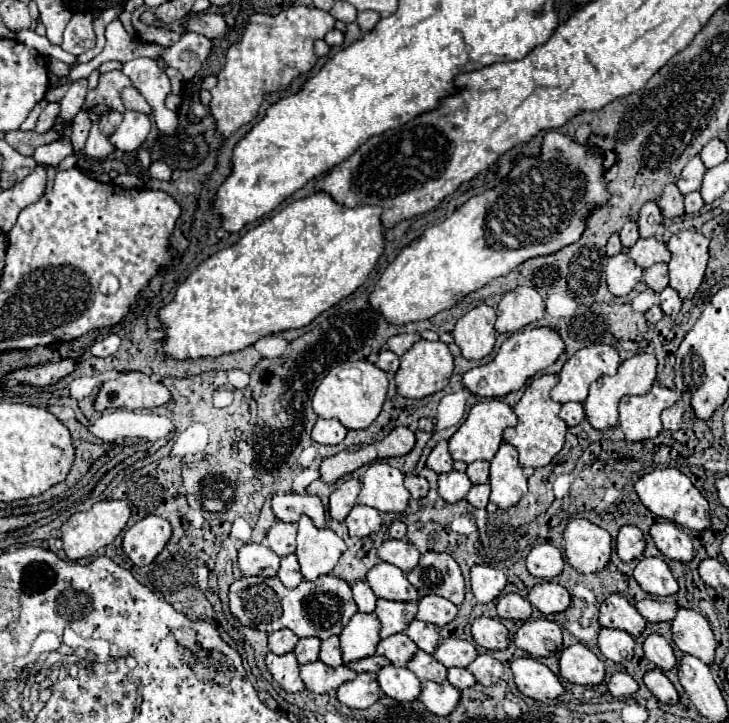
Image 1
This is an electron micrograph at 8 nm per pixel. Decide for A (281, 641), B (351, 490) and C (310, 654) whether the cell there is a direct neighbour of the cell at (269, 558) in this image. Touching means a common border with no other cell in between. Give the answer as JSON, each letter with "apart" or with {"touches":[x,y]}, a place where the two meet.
{"A":"apart","B":"apart","C":"apart"}

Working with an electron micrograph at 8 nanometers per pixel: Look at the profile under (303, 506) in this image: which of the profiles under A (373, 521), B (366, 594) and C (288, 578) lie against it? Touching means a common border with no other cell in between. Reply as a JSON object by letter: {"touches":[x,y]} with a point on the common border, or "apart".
{"A":"apart","B":"apart","C":"apart"}

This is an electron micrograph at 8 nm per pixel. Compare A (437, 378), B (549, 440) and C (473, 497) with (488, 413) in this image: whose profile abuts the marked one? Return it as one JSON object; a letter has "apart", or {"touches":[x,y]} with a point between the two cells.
{"A":"apart","B":{"touches":[511,426]},"C":"apart"}

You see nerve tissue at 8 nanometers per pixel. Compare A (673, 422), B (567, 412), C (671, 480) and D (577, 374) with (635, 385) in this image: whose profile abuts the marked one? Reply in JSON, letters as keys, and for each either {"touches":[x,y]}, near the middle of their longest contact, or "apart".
{"A":"apart","B":{"touches":[584,410]},"C":"apart","D":{"touches":[600,377]}}

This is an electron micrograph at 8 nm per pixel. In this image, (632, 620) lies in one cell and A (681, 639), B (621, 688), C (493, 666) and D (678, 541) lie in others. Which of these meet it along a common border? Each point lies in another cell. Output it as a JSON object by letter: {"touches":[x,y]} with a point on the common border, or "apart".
{"A":"apart","B":"apart","C":"apart","D":"apart"}

